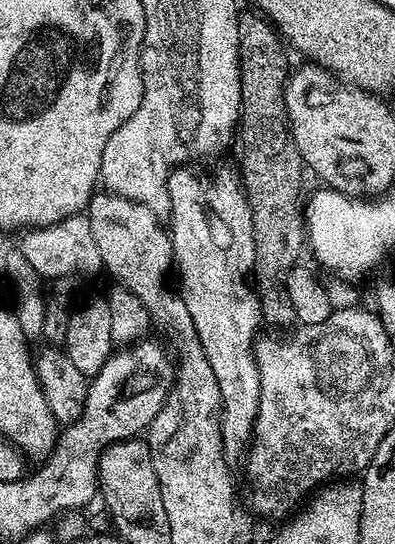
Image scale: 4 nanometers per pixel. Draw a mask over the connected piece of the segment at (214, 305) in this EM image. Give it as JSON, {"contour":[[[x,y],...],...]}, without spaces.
{"contour":[[[189,165],[175,167],[170,171],[169,180],[165,183],[169,194],[167,230],[173,246],[175,290],[183,305],[187,305],[187,313],[191,313],[195,333],[199,333],[199,345],[203,345],[203,353],[207,353],[207,361],[215,372],[215,381],[219,381],[221,440],[226,460],[234,461],[233,459],[237,458],[240,460],[248,452],[249,444],[253,441],[255,417],[259,413],[261,374],[253,356],[253,344],[259,338],[257,330],[263,327],[263,320],[261,303],[257,300],[256,290],[251,286],[251,272],[255,261],[255,233],[251,205],[238,172],[221,171],[214,177],[213,183],[204,183],[193,169]]]}

